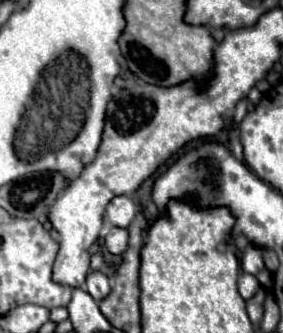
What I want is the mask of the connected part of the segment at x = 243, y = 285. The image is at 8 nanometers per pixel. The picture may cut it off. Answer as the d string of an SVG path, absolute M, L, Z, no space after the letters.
M251 274L239 276L239 294L243 296L243 300L251 300L257 290L259 290L259 282L255 276L251 276Z

